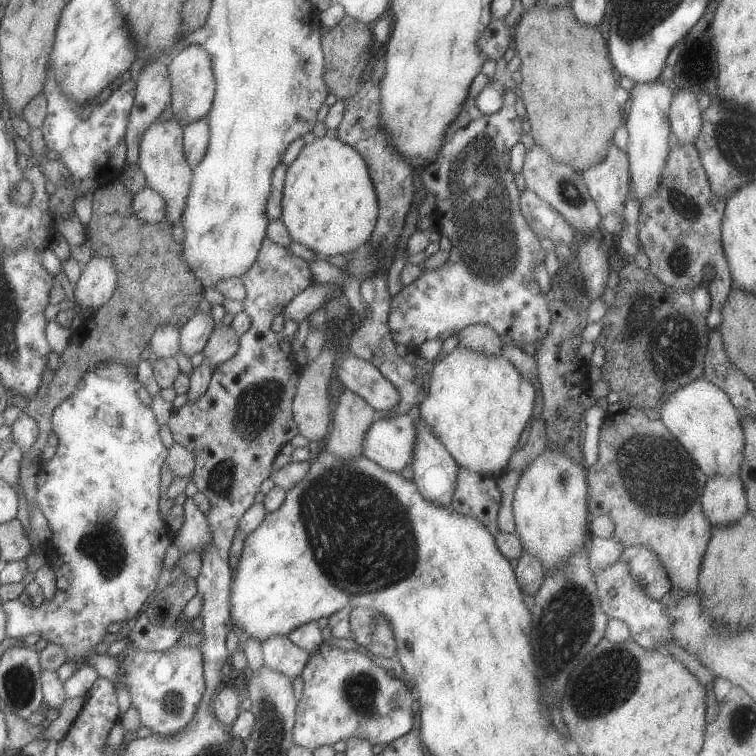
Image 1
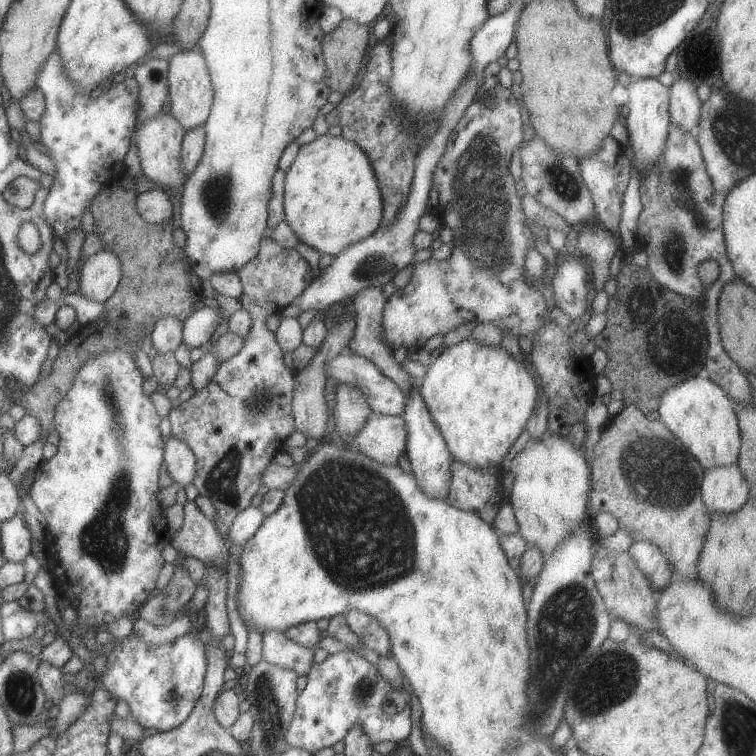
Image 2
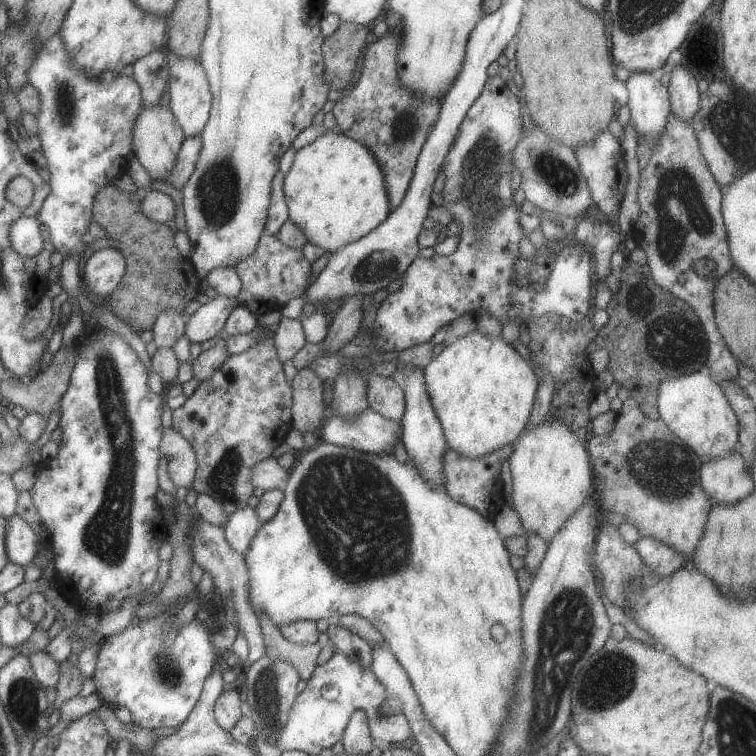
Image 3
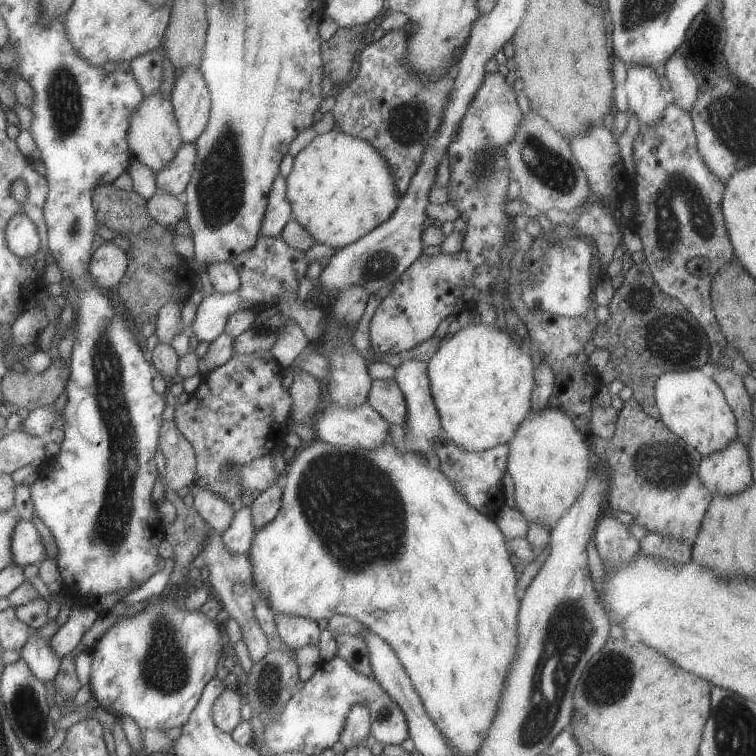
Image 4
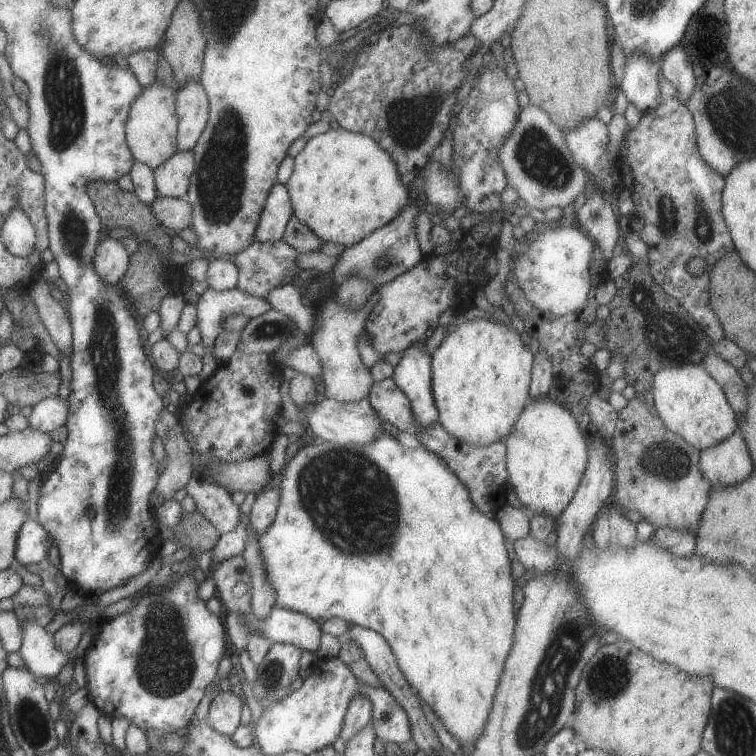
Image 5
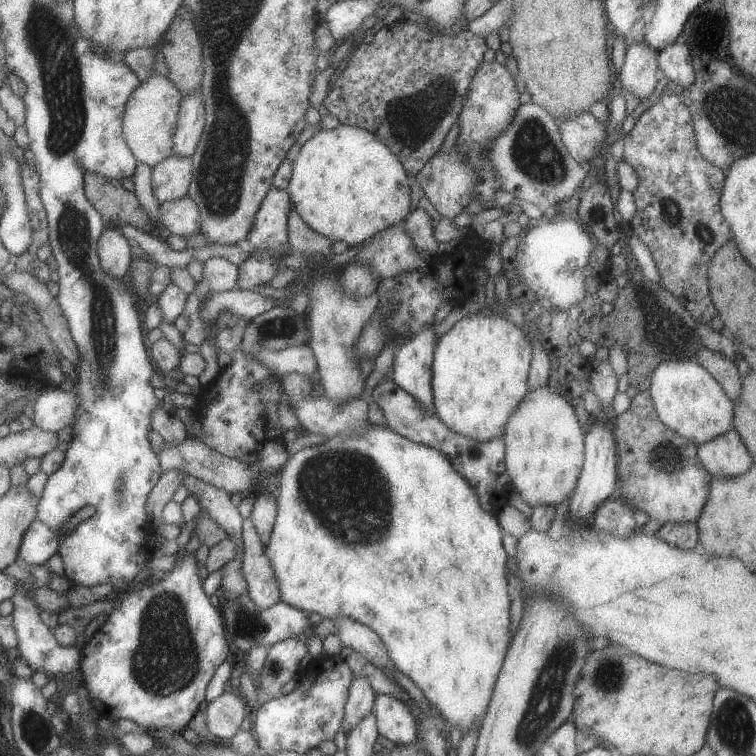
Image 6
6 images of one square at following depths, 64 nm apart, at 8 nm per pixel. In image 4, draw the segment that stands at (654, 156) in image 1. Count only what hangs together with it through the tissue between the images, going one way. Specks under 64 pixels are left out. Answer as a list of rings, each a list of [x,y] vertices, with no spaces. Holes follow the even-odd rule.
[[[629,64],[626,69],[627,78],[623,85],[628,109],[635,114],[640,124],[651,126],[660,120],[667,104],[667,94],[660,88],[655,68]]]

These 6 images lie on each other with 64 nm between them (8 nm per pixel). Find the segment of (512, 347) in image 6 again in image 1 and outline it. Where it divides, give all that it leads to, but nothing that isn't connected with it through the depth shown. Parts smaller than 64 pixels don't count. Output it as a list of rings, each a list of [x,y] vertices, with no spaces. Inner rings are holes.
[[[459,347],[436,361],[430,374],[423,377],[423,383],[427,396],[419,403],[418,415],[455,464],[494,477],[507,470],[521,431],[533,418],[536,388],[532,383],[503,356],[486,357]]]

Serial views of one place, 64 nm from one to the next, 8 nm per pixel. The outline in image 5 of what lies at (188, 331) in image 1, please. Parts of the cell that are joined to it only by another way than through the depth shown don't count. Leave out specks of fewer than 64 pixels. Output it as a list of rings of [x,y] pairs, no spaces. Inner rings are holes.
[[[210,287],[199,296],[199,300],[194,307],[197,310],[197,321],[196,328],[200,331],[200,342],[205,349],[205,353],[202,357],[202,370],[199,372],[199,381],[205,381],[208,377],[211,377],[215,370],[218,368],[218,361],[213,357],[212,349],[214,346],[215,338],[219,335],[221,331],[221,322],[227,316],[242,315],[247,319],[252,317],[260,316],[264,314],[265,311],[271,309],[269,302],[266,299],[261,299],[258,297],[253,297],[243,292],[240,292],[238,289],[230,289],[227,291],[215,291]]]

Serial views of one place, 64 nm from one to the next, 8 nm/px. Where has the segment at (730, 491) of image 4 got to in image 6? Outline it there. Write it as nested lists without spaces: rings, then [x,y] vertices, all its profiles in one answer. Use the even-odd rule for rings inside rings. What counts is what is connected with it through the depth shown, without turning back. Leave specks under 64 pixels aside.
[[[735,429],[697,444],[696,454],[701,466],[707,469],[712,478],[741,476],[751,468],[754,461]]]

